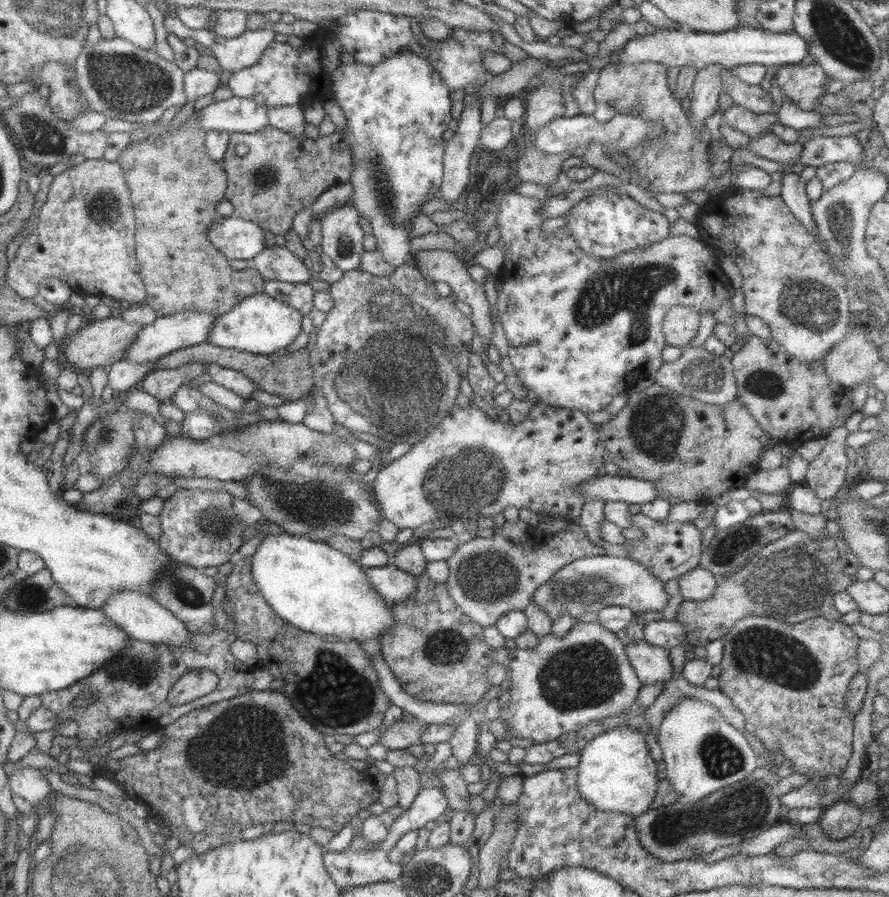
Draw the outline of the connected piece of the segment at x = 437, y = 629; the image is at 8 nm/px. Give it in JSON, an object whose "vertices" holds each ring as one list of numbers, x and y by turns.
{"vertices":[[422,573,415,575,416,590,414,595,410,596,405,602,391,603,392,615,394,616,393,627,387,628,385,633,379,635,379,642,381,648,381,655,387,667,391,670,393,677,400,682,401,687,410,696,435,704,465,704,474,705,483,695,488,691,489,684,487,684,487,669,493,663,493,648,490,648,483,640,483,627,472,622,471,619,463,614,463,611,451,600,451,597,446,591,444,583,433,582,426,574]]}

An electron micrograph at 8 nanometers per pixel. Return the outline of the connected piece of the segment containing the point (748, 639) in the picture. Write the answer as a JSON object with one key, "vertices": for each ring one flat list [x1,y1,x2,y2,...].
{"vertices":[[747,615,745,618,736,620,733,627,723,635,723,653,719,664,721,673,716,678,719,681,718,690,729,698,744,717,744,730,751,733,761,744,763,744,765,751,781,752,784,760,791,762,792,773,805,775,809,778,825,778,827,776,835,775,840,777,847,767,850,754,852,753,852,730,853,719,849,716,845,704,843,704,843,697,847,693,847,685,853,678,853,675,858,672,859,665,857,665,856,648,860,640,852,629,840,620,829,620,827,618,816,616,815,618,805,619,802,622,795,624,788,624,779,622,779,620,771,620,771,618,761,618,757,615]]}

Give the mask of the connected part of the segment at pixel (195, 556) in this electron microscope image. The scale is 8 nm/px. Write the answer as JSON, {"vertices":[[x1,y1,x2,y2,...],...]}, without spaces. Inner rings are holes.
{"vertices":[[179,489,163,501,160,513,161,534,158,545,177,563,203,570,229,561,242,545,245,526,231,507,232,496,224,490]]}

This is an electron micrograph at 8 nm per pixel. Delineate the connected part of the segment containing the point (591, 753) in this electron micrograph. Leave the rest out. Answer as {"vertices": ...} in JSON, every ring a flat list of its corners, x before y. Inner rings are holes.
{"vertices":[[619,725,603,731,586,741,578,754,577,788,595,809,630,814,635,818,650,808,657,790,657,768,639,729]]}

